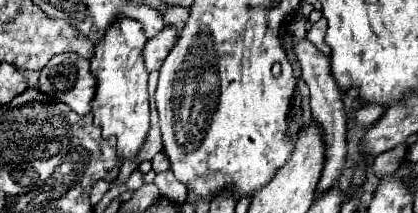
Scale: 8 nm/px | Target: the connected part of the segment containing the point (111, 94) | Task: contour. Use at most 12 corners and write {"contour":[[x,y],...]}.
{"contour":[[117,17],[95,43],[93,115],[121,161],[149,133],[143,25]]}

